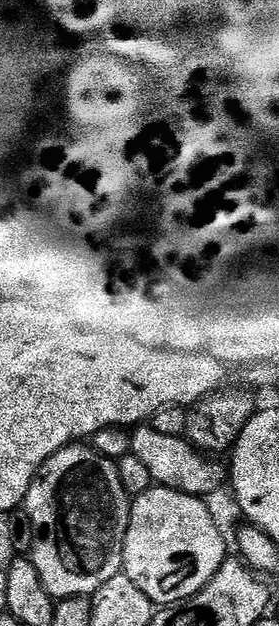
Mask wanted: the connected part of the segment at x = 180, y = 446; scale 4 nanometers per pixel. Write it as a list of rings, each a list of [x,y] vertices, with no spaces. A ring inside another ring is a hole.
[[[139,426],[130,433],[131,452],[141,458],[156,485],[172,488],[190,496],[206,498],[211,492],[222,489],[225,484],[225,468],[214,464],[198,451],[190,440],[180,436],[159,434],[152,426]]]

